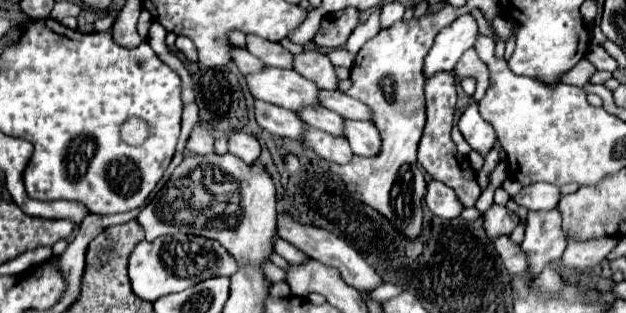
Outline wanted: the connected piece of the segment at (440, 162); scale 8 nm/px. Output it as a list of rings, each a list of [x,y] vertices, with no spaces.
[[[441,71],[433,77],[427,79],[425,85],[425,95],[427,95],[427,123],[425,123],[425,131],[419,143],[419,153],[417,153],[417,161],[423,165],[423,169],[437,181],[453,187],[461,199],[461,203],[465,203],[465,207],[473,207],[481,187],[477,183],[475,171],[471,169],[469,161],[463,161],[463,157],[457,153],[455,143],[451,141],[451,127],[453,127],[453,113],[455,113],[455,79],[451,71]]]

